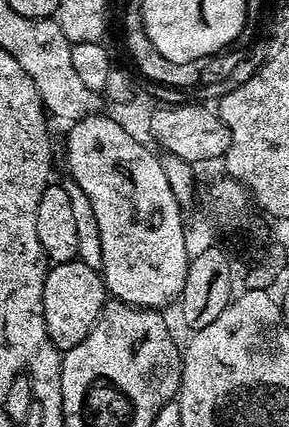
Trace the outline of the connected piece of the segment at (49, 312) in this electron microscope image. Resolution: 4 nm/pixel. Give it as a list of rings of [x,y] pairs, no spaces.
[[[80,260],[67,261],[49,268],[42,287],[42,311],[52,346],[61,351],[78,347],[98,323],[98,315],[106,304],[106,290],[100,269],[86,267]]]

